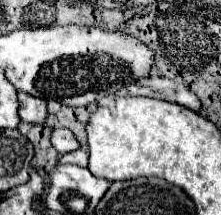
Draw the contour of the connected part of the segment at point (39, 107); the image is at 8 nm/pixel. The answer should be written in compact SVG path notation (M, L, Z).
M19 92L19 116L29 124L45 124L47 120L47 102L43 98L29 96Z

